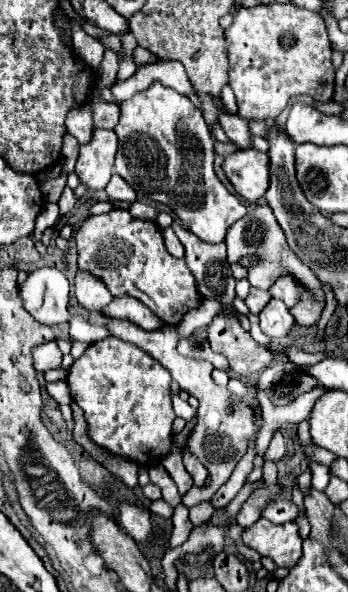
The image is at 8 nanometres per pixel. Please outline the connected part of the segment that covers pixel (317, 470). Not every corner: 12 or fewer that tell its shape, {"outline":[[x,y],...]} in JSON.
{"outline":[[310,463],[312,485],[324,491],[330,475],[328,467]]}

